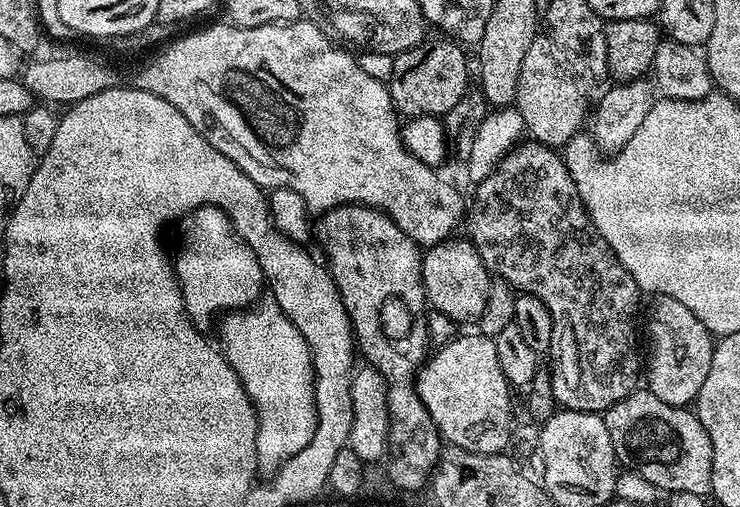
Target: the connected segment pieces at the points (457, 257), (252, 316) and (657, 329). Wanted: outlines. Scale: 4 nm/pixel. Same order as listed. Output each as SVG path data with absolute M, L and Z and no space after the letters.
M467 238L456 239L444 240L423 253L420 269L424 294L427 303L435 311L446 314L451 320L455 320L457 325L475 325L480 319L482 310L486 310L490 273L472 241Z
M261 298L249 307L227 313L219 324L222 354L238 374L246 394L256 407L256 467L261 473L275 474L291 456L305 448L316 433L316 379L310 346L306 346L306 338L302 338L298 326L286 318L286 314L271 298Z
M659 297L648 316L648 348L646 344L646 388L662 402L679 408L691 405L710 374L714 336L698 322L694 310L682 306L678 298Z

